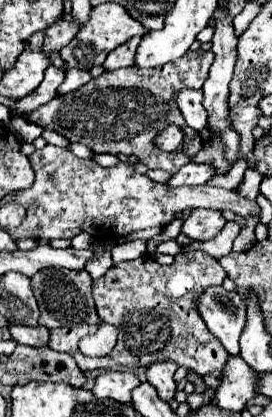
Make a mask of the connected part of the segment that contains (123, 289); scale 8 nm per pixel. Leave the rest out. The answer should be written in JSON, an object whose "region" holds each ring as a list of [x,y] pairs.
{"region":[[[191,251],[175,257],[173,265],[159,265],[153,257],[143,255],[133,261],[113,265],[101,281],[93,281],[93,299],[99,319],[119,329],[115,349],[105,359],[87,359],[79,353],[77,343],[81,337],[95,333],[97,327],[68,329],[60,326],[49,331],[49,347],[75,357],[81,371],[93,369],[133,369],[149,367],[159,361],[173,361],[179,367],[187,367],[199,375],[209,371],[221,371],[229,353],[223,345],[205,329],[205,321],[197,313],[197,297],[211,285],[223,285],[225,269],[207,253]]]}

